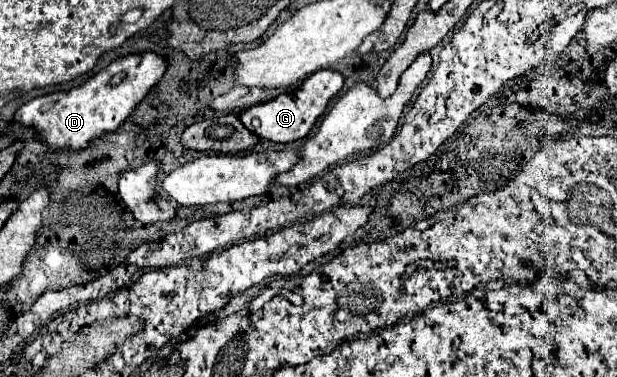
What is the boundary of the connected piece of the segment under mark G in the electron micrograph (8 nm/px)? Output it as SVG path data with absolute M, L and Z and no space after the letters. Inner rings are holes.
M321 69L313 75L309 75L293 93L283 93L283 95L277 95L275 99L267 101L267 103L253 105L253 107L241 111L239 119L259 139L267 139L267 141L275 141L275 143L291 143L291 141L303 139L313 129L317 117L325 111L327 103L331 101L333 95L339 93L341 87L343 87L343 75L341 73L331 71L331 69ZM253 117L257 117L261 121L261 125L257 129L251 125Z

